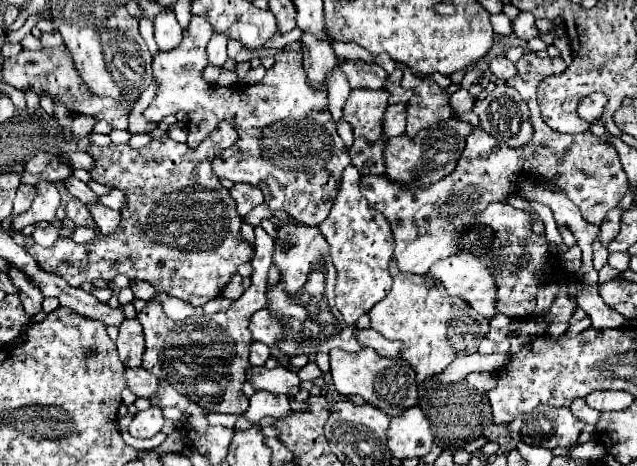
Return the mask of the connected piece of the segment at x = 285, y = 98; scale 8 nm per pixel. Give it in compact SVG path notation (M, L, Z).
M192 16L182 44L154 58L152 70L154 78L160 82L160 90L144 110L144 118L159 124L173 110L184 110L190 116L188 146L192 148L196 148L220 120L228 118L236 122L240 138L236 146L212 160L214 174L232 182L258 186L272 210L284 210L308 226L320 224L338 196L342 170L350 164L348 150L328 112L328 96L308 90L302 53L290 50L282 50L274 56L274 66L258 84L206 84L202 69L208 65L206 46L210 36L212 26L208 26L204 18Z

